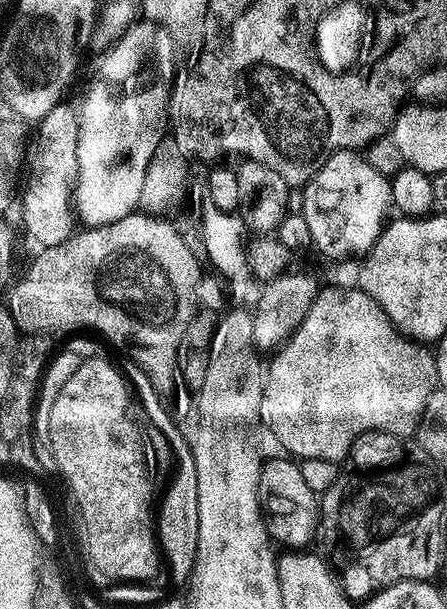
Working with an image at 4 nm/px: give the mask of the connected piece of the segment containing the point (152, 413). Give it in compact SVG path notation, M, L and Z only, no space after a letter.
M126 361L123 366L130 385L136 392L150 422L165 436L177 460L177 472L174 474L161 502L157 508L155 531L158 549L169 568L169 576L173 583L183 585L190 579L192 568L195 567L197 552L197 536L199 535L199 521L197 520L197 470L196 460L192 454L190 441L177 426L166 403L153 388L152 381L143 369L135 362Z

